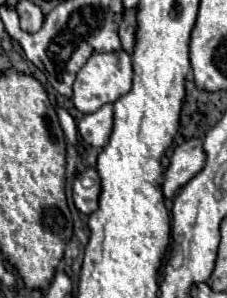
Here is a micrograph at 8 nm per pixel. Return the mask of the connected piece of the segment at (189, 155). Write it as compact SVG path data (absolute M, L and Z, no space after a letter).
M191 138L173 150L169 166L163 172L163 196L173 198L181 186L185 186L205 164L205 154L201 152L201 140Z

